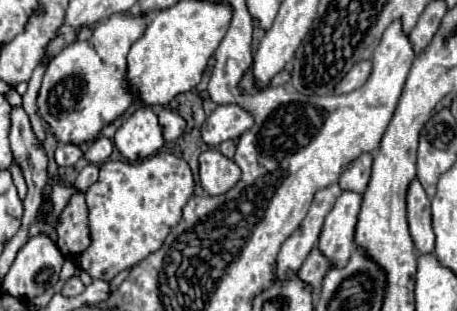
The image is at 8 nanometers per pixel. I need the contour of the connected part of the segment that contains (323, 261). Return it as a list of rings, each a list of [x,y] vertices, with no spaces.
[[[313,247],[311,253],[307,255],[303,267],[299,269],[299,277],[307,283],[311,283],[315,287],[315,293],[321,291],[321,281],[323,281],[323,275],[327,273],[327,269],[331,267],[331,261],[317,249]]]

